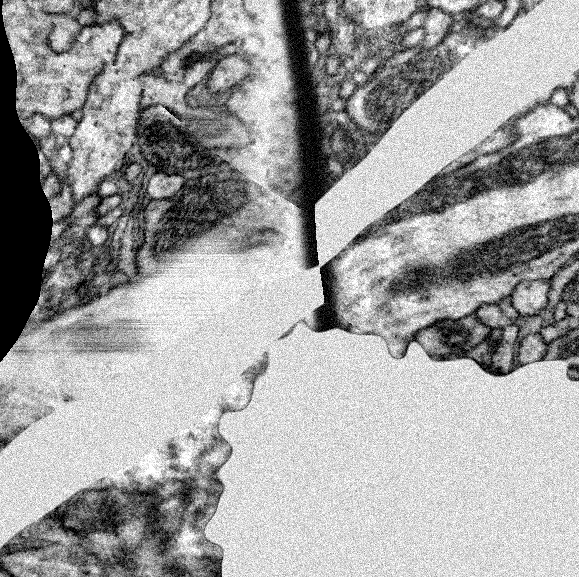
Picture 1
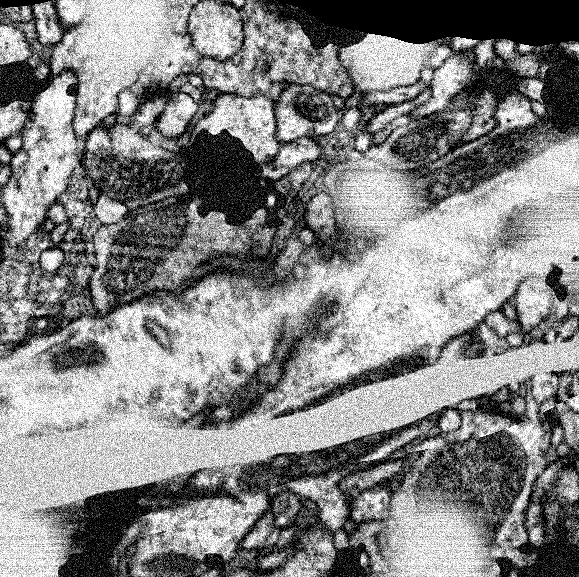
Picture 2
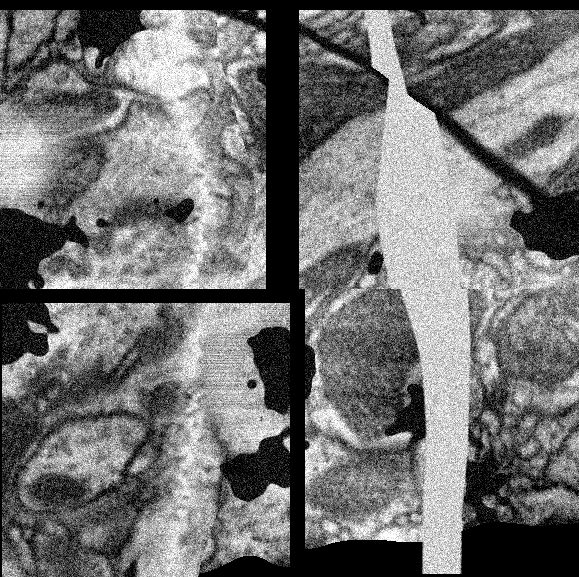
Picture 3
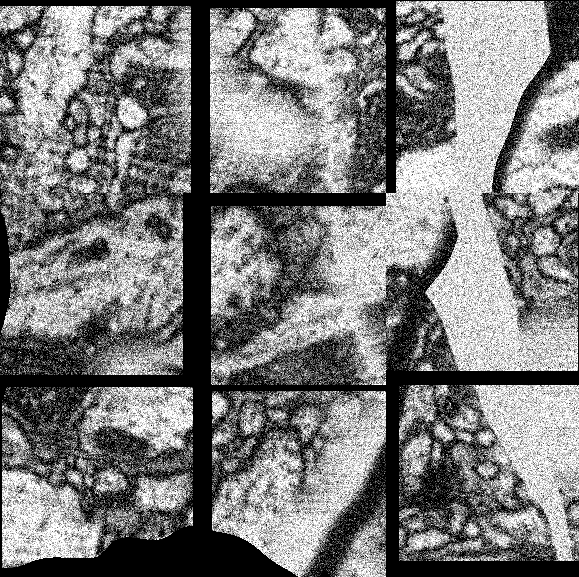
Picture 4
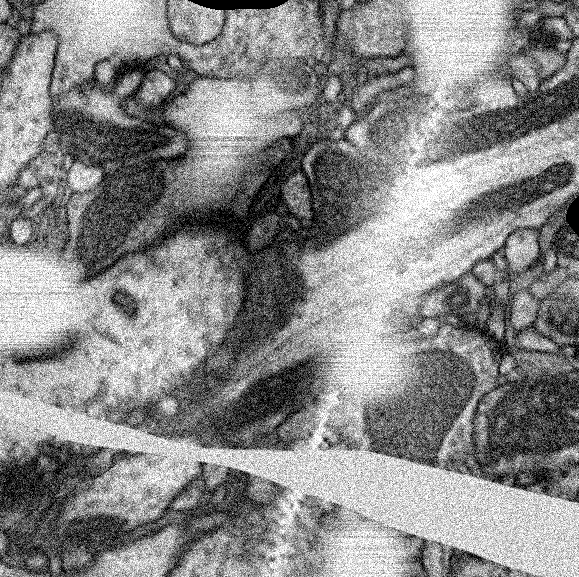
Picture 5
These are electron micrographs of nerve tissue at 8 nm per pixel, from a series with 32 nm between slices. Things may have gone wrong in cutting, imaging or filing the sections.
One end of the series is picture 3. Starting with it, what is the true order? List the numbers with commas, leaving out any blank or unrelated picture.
3, 4, 2, 5, 1

